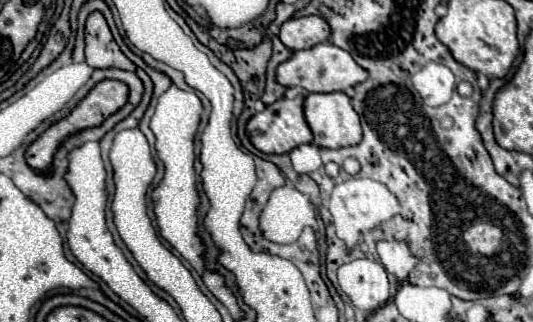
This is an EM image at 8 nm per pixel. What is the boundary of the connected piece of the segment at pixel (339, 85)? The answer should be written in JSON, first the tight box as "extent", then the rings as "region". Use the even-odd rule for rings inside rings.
{"extent":[277,42,367,92],"region":[[[331,42],[317,44],[307,50],[297,50],[289,60],[279,64],[277,68],[277,82],[291,88],[291,86],[301,86],[307,92],[343,92],[349,86],[355,86],[367,78],[367,70],[361,68],[353,56]]]}

